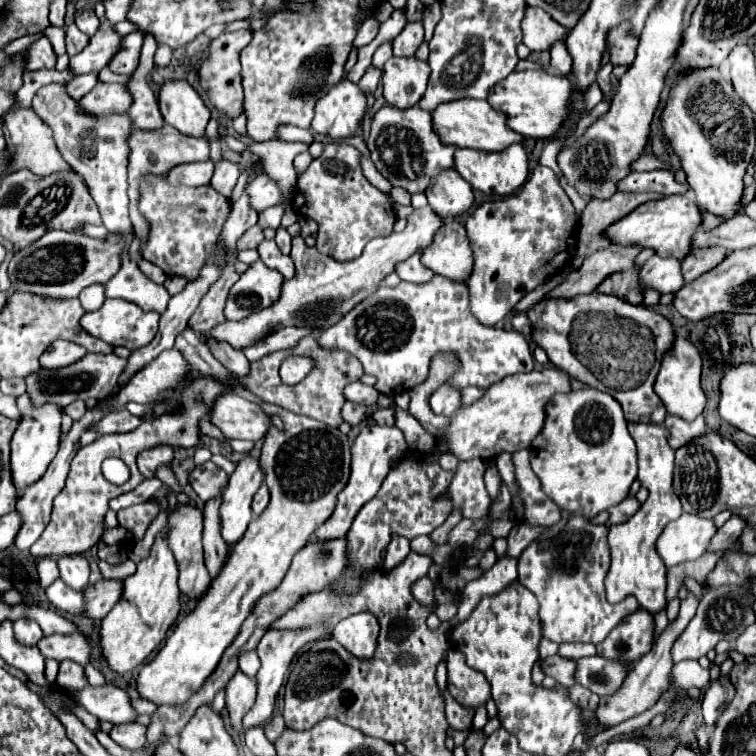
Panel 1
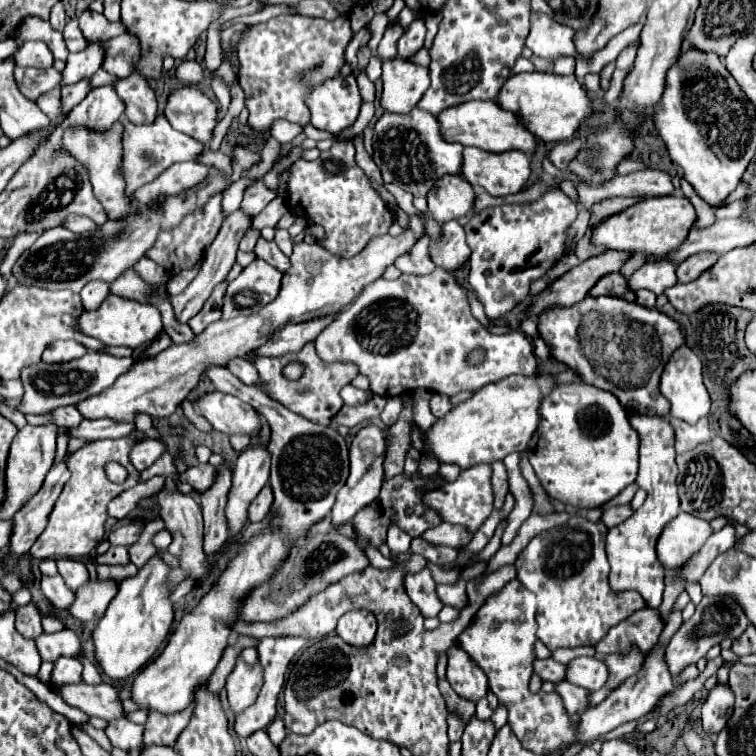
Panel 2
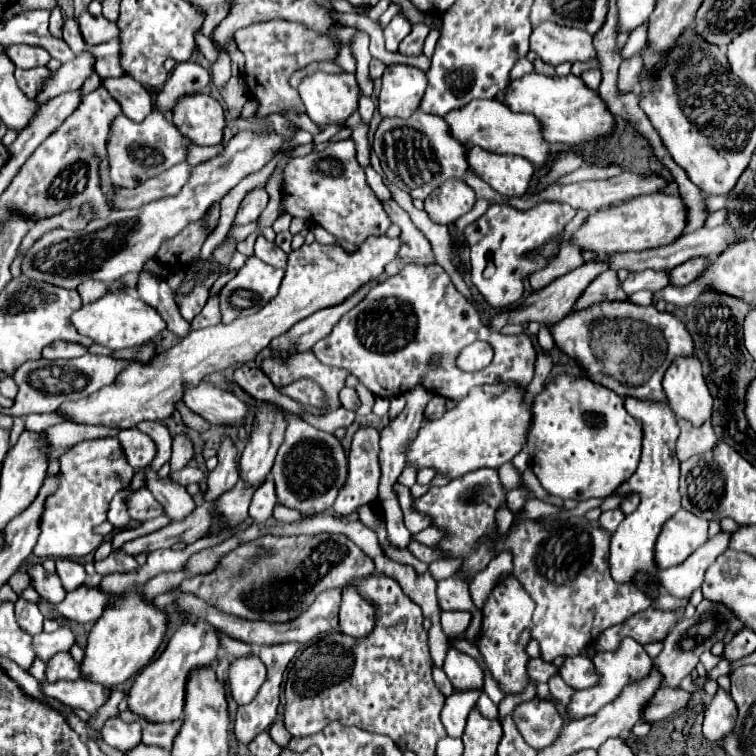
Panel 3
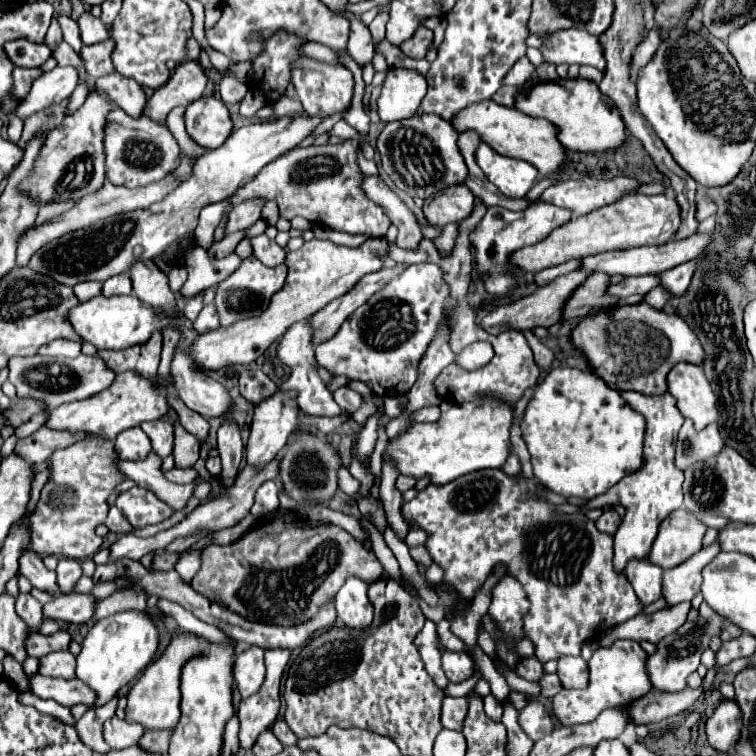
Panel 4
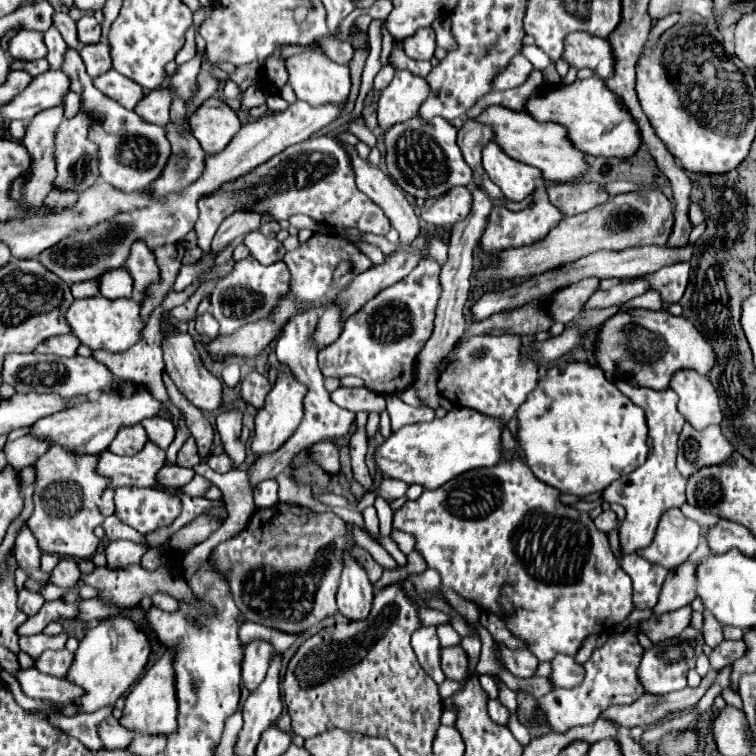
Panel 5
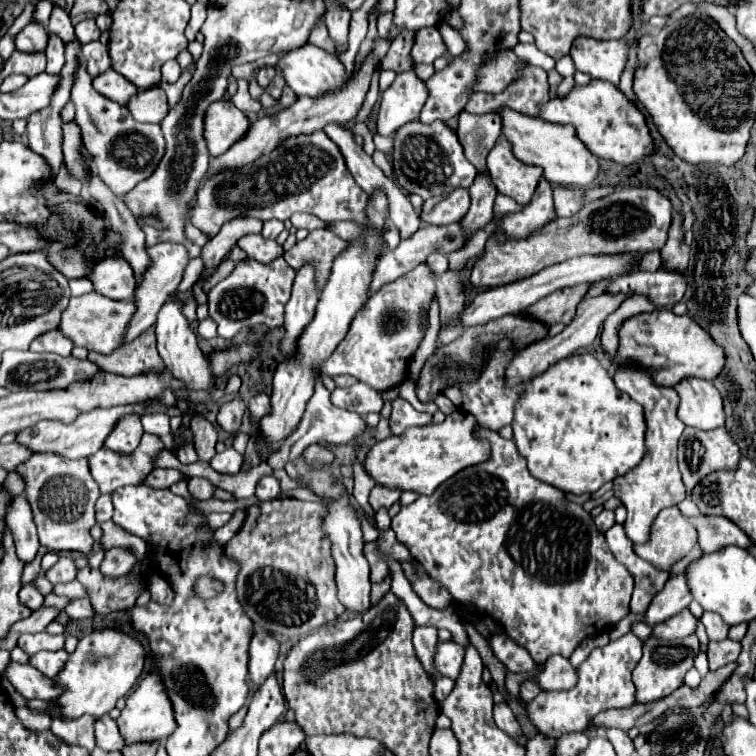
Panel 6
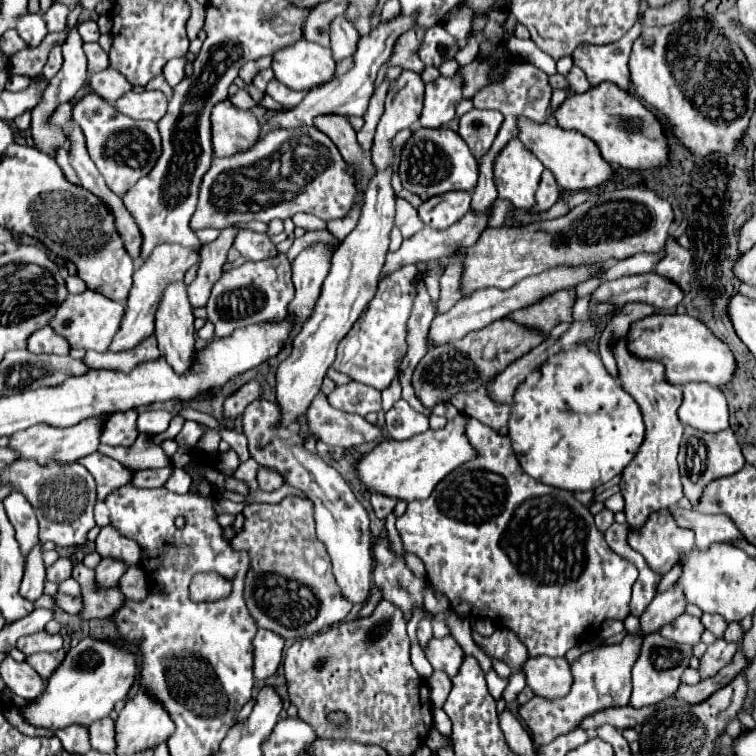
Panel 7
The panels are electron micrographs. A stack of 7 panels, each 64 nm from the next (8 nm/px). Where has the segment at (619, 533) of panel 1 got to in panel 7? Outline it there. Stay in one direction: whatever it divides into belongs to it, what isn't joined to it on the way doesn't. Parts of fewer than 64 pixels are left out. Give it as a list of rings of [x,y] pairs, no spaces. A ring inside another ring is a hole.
[[[626,336],[618,338],[612,344],[612,354],[620,370],[622,388],[638,402],[646,424],[646,438],[640,444],[636,456],[632,458],[632,464],[624,468],[624,476],[620,482],[620,490],[626,500],[624,514],[628,518],[628,526],[638,528],[652,512],[674,506],[684,496],[676,462],[680,440],[684,434],[684,426],[678,418],[678,408],[682,404],[682,388],[668,384],[664,376],[664,364],[632,354],[626,348]]]

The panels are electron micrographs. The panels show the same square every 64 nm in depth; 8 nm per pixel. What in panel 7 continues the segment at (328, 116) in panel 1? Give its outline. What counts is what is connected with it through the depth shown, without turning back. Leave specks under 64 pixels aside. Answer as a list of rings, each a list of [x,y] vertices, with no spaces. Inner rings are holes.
[[[300,38],[272,54],[272,70],[290,90],[310,90],[334,78],[336,62],[330,48]]]

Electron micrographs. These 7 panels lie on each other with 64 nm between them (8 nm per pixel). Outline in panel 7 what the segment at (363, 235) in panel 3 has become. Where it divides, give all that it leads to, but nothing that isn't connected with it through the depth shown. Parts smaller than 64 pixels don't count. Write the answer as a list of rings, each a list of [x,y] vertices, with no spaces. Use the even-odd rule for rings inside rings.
[[[314,126],[304,128],[274,128],[268,132],[252,150],[230,156],[230,158],[214,158],[210,170],[202,178],[200,186],[200,200],[198,208],[190,220],[194,230],[198,228],[228,228],[242,222],[270,222],[274,218],[286,220],[298,212],[314,214],[324,222],[344,218],[354,206],[356,186],[354,178],[348,172],[344,158],[340,156],[338,148],[332,144],[328,136],[324,136]]]

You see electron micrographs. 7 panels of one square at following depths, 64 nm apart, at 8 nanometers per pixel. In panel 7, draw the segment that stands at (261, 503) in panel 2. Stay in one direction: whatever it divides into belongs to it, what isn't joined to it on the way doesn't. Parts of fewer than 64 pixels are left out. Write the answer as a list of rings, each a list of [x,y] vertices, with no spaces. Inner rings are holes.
[[[260,466],[258,468],[258,484],[260,484],[260,490],[272,492],[272,490],[278,490],[284,484],[284,478],[278,472]]]

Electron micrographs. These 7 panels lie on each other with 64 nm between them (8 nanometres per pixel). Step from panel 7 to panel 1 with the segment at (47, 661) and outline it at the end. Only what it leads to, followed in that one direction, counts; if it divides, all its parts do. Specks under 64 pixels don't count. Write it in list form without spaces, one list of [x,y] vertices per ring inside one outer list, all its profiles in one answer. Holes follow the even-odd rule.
[[[62,660],[60,668],[58,668],[56,684],[62,690],[80,690],[80,688],[84,688],[88,684],[86,674],[84,674],[84,666],[76,664],[74,660]]]

